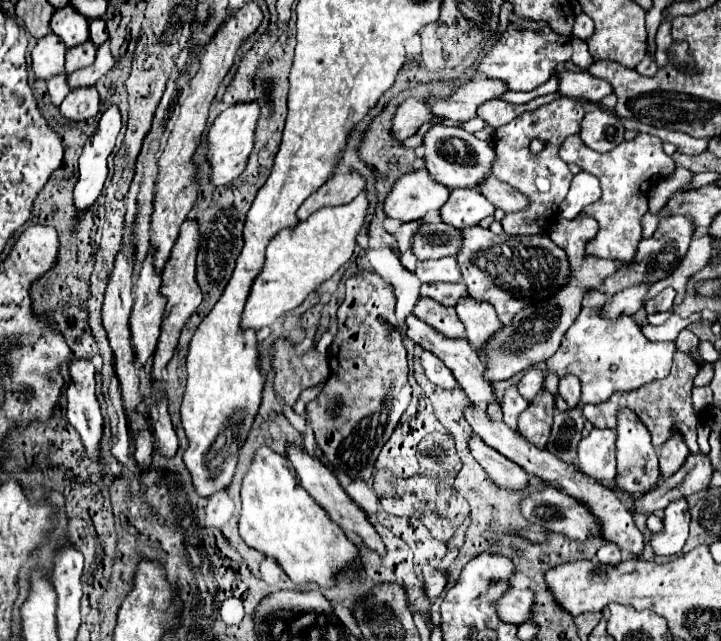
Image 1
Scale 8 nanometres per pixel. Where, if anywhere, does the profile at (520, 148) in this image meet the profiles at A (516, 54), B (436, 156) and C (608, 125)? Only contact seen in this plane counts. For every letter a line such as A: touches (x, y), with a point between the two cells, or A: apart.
A: apart
B: touches (495, 156)
C: touches (580, 121)

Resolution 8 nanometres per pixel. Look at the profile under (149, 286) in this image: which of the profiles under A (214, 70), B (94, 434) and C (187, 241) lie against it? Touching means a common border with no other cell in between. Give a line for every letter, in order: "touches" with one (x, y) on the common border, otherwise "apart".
A: touches (153, 262)
B: apart
C: touches (162, 313)

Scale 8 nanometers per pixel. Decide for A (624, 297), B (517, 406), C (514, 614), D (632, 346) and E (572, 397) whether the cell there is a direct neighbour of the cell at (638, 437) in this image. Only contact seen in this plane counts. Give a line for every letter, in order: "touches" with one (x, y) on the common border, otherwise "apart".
A: apart
B: apart
C: apart
D: apart
E: apart

